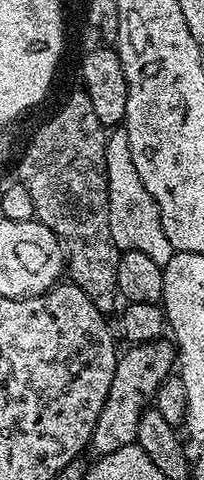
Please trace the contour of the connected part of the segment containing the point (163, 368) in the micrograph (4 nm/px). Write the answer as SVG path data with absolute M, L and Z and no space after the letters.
M164 337L157 339L155 343L137 343L127 349L129 351L125 355L123 352L117 358L114 381L110 381L110 393L106 393L106 405L102 405L102 413L98 413L98 421L94 425L90 451L96 457L109 455L135 443L138 421L149 410L162 381L173 374L178 359L175 346Z

